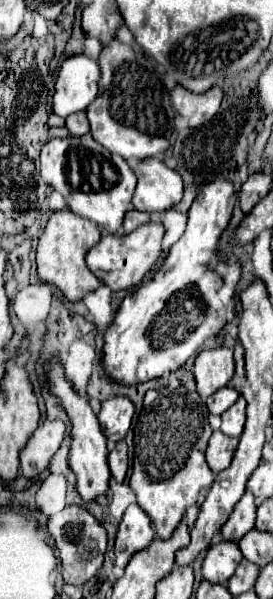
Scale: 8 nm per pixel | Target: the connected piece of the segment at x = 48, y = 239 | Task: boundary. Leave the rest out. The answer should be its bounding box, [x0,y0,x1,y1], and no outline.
[36,211,102,303]

